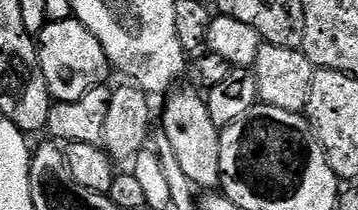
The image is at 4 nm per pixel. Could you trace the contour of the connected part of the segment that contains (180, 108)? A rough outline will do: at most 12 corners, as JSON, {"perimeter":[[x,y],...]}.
{"perimeter":[[199,89],[167,95],[162,134],[193,186],[220,185],[220,130]]}

